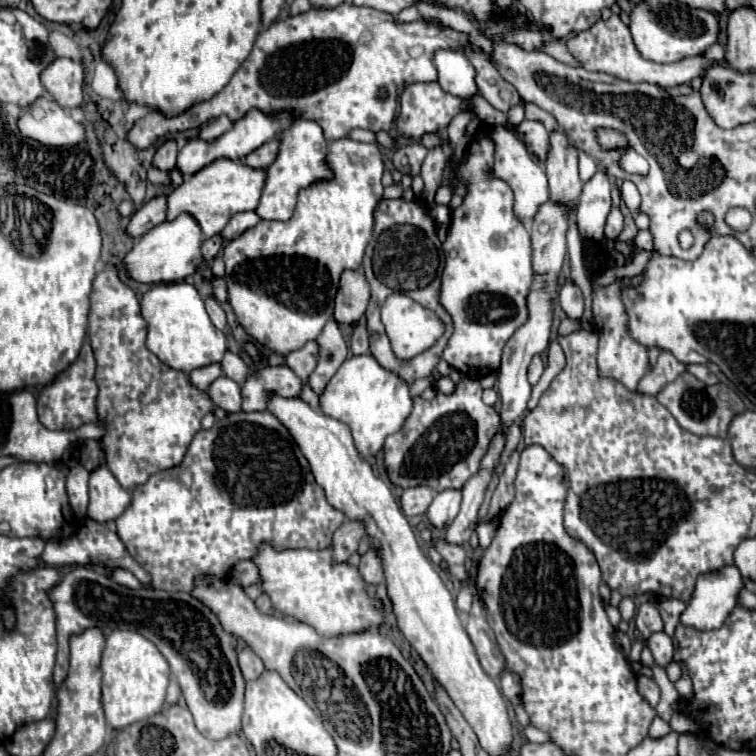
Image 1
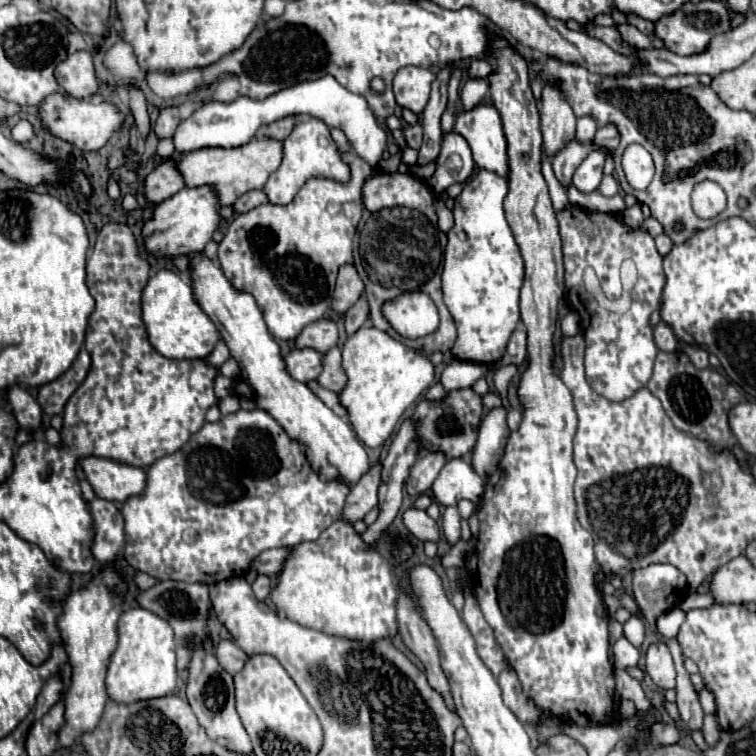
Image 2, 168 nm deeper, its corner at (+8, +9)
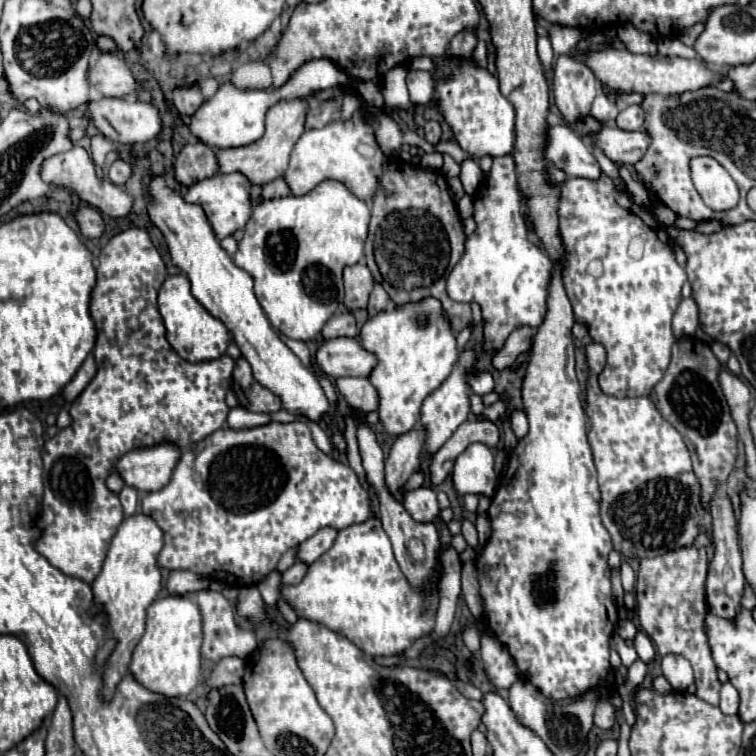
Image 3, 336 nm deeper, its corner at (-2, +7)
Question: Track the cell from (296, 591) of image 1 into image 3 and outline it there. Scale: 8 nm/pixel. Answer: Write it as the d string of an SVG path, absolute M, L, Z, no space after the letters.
M378 518L340 530L332 548L308 566L302 582L282 588L280 594L292 604L298 618L342 634L368 656L392 656L410 648L416 638L434 628L438 608L438 592L424 598L408 586Z

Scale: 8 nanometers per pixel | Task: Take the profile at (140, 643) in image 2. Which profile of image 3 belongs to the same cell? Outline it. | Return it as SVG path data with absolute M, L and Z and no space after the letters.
M166 596L146 610L146 632L140 638L132 662L132 676L150 692L164 696L188 696L200 678L202 616L192 596Z

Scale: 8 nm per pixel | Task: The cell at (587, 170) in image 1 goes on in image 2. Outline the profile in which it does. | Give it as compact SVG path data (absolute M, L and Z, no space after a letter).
M582 116L582 118L578 118L576 140L578 140L578 142L592 142L596 130L598 130L598 124L596 124L596 120L592 120L592 116Z

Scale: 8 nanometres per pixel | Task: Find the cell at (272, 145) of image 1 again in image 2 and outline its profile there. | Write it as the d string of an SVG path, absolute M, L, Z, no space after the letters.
M286 116L286 118L280 118L268 126L264 126L264 134L276 138L276 140L284 140L288 138L288 134L292 132L292 128L296 126L298 122L298 116Z

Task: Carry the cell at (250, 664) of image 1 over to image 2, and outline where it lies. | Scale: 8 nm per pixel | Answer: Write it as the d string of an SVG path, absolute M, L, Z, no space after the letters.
M222 640L218 646L216 646L216 658L220 662L220 666L228 672L228 674L236 674L244 668L248 656L230 640Z

